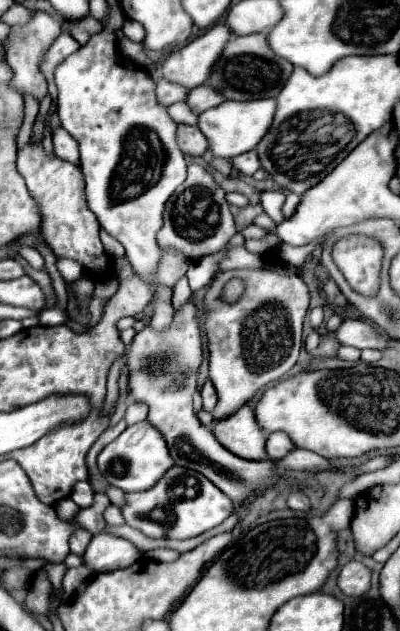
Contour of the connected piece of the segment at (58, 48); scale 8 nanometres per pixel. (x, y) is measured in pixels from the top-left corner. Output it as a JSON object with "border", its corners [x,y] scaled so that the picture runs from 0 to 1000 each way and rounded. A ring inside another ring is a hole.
{"border":[[[155,49],[140,62],[135,62],[135,68],[125,71],[125,78],[115,81],[115,90],[110,90],[110,97],[100,97],[100,113],[105,113],[105,119],[115,122],[115,128],[120,128],[120,147],[125,147],[125,154],[140,160],[140,138],[135,138],[135,106],[145,103],[145,100],[155,100],[155,94],[165,94],[170,87],[180,87],[180,81],[190,81],[195,78],[195,68],[180,62],[180,55],[175,52],[165,52],[165,49]]]}

